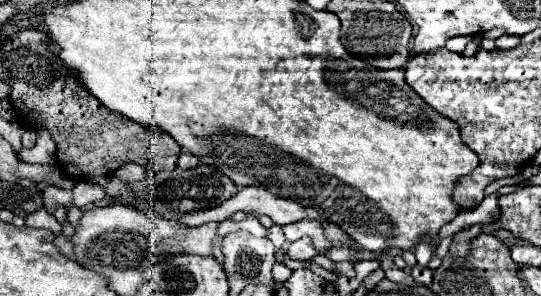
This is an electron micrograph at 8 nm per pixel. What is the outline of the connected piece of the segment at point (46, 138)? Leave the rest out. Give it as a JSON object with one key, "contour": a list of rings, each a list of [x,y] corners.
{"contour":[[[39,127],[36,131],[38,139],[35,147],[30,152],[20,152],[18,156],[30,164],[56,164],[56,146],[50,138],[50,132],[44,127]]]}

